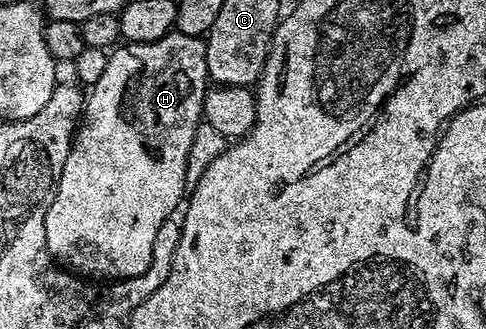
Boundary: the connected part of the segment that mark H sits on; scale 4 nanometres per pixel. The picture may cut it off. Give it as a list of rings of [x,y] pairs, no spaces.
[[[173,30],[167,36],[163,36],[162,39],[155,40],[149,44],[125,43],[123,46],[117,47],[109,55],[106,62],[106,70],[102,70],[102,78],[98,78],[98,82],[91,85],[90,91],[87,93],[84,111],[80,117],[76,134],[72,138],[72,148],[68,151],[68,157],[62,166],[62,174],[59,180],[56,181],[56,193],[52,196],[52,201],[46,214],[46,247],[48,247],[48,253],[59,261],[61,265],[67,266],[85,277],[99,278],[104,282],[134,278],[146,271],[146,266],[150,266],[152,261],[154,238],[158,234],[158,229],[162,227],[162,222],[173,219],[175,212],[172,211],[179,204],[181,207],[182,201],[186,196],[184,179],[188,176],[188,168],[190,169],[188,154],[192,149],[196,130],[202,123],[202,107],[208,83],[206,46],[204,45],[204,40],[198,36],[187,36]]]

